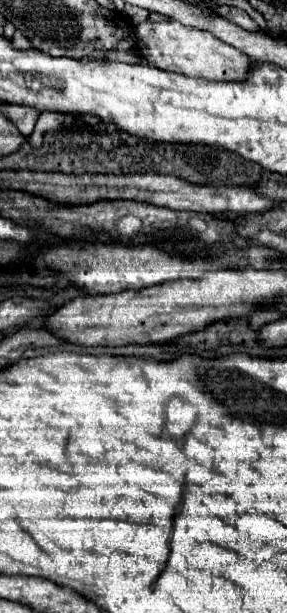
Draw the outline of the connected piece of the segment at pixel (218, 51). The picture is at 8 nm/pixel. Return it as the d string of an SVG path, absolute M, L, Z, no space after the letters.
M146 20L136 24L132 32L136 40L136 50L142 54L142 58L146 58L148 64L154 64L156 68L162 70L172 70L206 80L244 80L246 72L250 70L252 60L244 52L222 42L210 32L188 28L174 20L164 20L164 22Z

